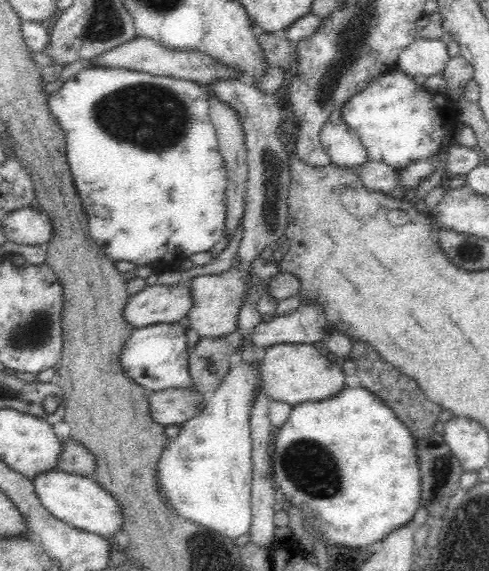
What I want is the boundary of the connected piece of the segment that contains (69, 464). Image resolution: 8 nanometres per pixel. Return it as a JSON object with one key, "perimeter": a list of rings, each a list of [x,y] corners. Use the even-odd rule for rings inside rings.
{"perimeter":[[[69,436],[59,438],[59,441],[61,441],[61,454],[54,469],[91,478],[96,468],[93,454]]]}

